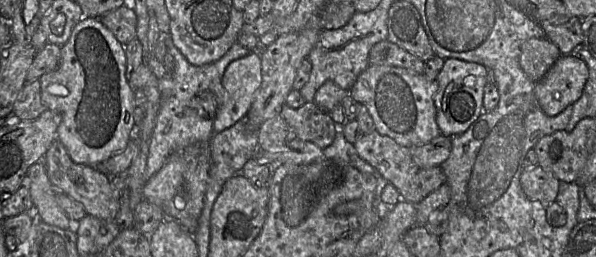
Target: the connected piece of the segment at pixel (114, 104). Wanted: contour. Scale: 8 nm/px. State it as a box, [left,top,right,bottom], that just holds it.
[39,17,137,167]

